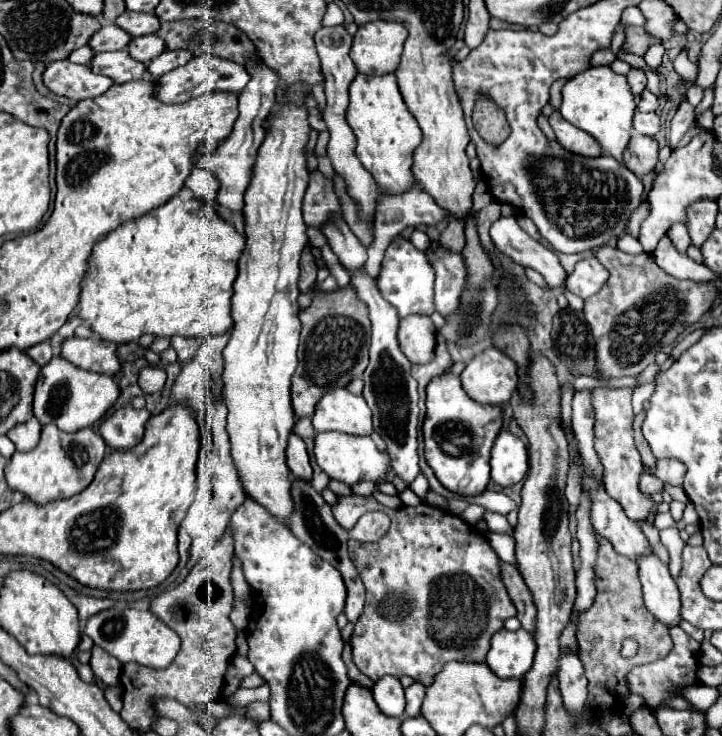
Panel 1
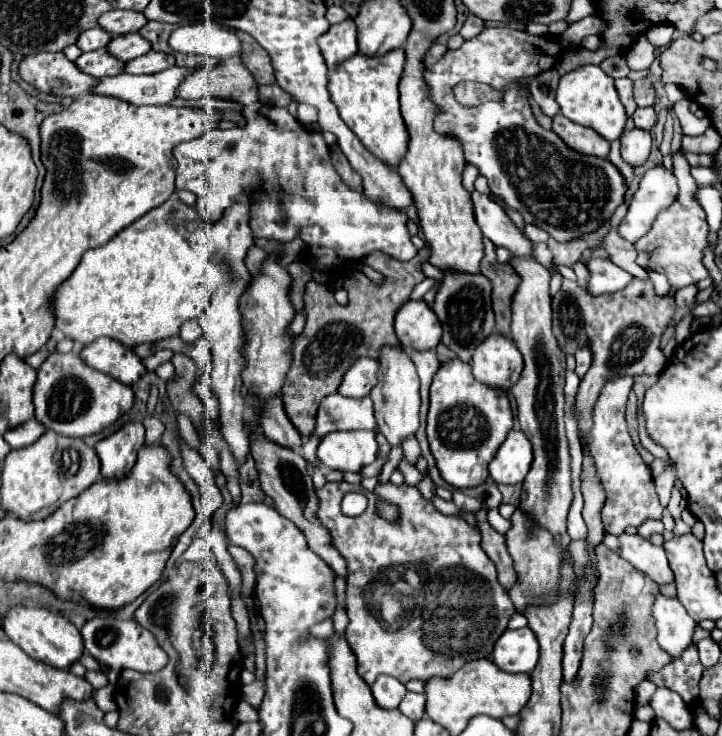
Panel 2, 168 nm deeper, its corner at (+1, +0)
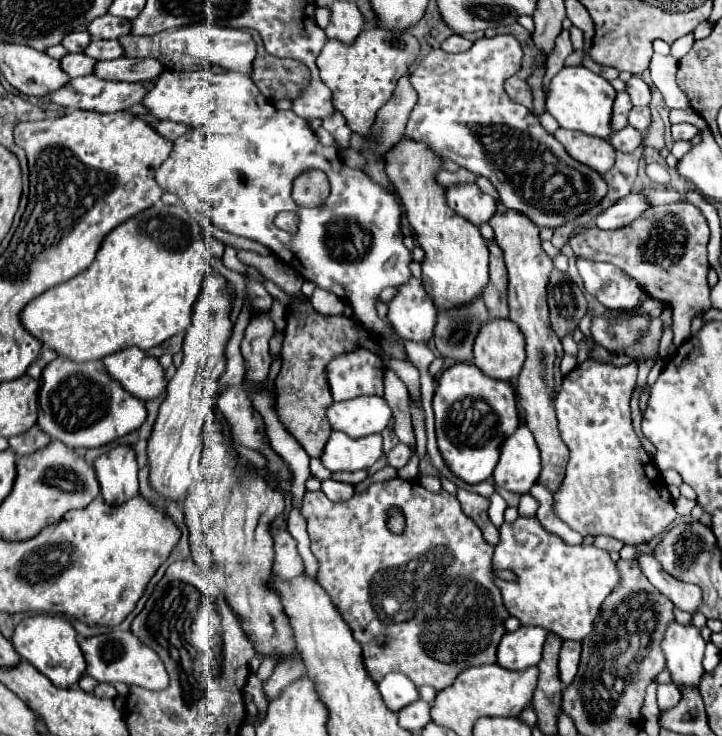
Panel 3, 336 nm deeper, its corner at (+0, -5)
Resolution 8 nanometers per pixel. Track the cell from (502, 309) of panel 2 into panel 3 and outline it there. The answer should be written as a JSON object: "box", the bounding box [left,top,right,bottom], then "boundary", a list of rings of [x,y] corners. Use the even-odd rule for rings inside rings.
{"box":[483,240,509,318],"boundary":[[[495,240],[489,242],[489,286],[483,292],[483,302],[489,310],[491,318],[507,318],[509,316],[509,306],[507,306],[507,268],[503,262],[503,252],[497,246]]]}

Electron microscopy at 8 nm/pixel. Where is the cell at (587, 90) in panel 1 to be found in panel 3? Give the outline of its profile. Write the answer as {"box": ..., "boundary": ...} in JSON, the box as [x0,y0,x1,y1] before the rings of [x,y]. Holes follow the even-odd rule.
{"box":[545,66,615,140],"boundary":[[[575,66],[575,68],[563,68],[559,74],[551,78],[545,108],[559,122],[561,128],[579,130],[607,140],[609,134],[613,132],[611,130],[613,100],[615,100],[615,90],[605,78],[587,70],[585,66]]]}

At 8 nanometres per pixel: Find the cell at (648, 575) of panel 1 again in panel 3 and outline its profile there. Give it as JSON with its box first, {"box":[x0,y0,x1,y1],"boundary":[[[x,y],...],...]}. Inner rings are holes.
{"box":[661,622,705,688],"boundary":[[[671,622],[667,626],[661,646],[667,658],[671,680],[679,688],[699,688],[699,682],[705,674],[703,668],[705,640],[701,638],[699,628]]]}

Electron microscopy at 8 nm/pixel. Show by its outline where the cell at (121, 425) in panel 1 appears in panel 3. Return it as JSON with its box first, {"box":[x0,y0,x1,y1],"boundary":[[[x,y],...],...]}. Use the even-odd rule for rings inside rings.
{"box":[95,446,137,506],"boundary":[[[117,446],[95,460],[101,496],[109,506],[121,506],[137,496],[137,460],[131,446]]]}

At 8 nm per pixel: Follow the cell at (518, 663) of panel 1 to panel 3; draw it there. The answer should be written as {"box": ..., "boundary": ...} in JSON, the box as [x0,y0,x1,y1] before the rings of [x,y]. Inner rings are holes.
{"box":[497,626,547,670],"boundary":[[[521,626],[515,632],[507,632],[497,648],[497,664],[507,670],[525,670],[539,664],[545,638],[547,630],[537,626]]]}

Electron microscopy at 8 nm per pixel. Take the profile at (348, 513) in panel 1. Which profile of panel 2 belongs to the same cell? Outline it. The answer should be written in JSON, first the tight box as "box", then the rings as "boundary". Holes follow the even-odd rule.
{"box":[316,481,514,685],"boundary":[[[340,481],[340,483],[326,483],[322,489],[316,491],[318,499],[320,499],[320,509],[318,509],[318,517],[320,521],[328,527],[328,531],[332,533],[332,539],[334,539],[334,545],[336,549],[344,555],[344,559],[348,561],[348,587],[346,587],[346,613],[348,613],[348,619],[350,619],[350,625],[346,629],[346,641],[352,649],[352,653],[356,655],[356,661],[358,661],[358,675],[368,683],[372,685],[376,681],[376,677],[380,673],[386,673],[386,675],[392,675],[396,677],[398,681],[406,683],[410,679],[420,679],[420,681],[428,681],[430,677],[450,677],[454,671],[458,671],[464,663],[472,661],[472,659],[484,659],[484,657],[490,657],[492,649],[494,649],[494,643],[496,639],[506,631],[506,625],[508,625],[508,619],[514,615],[514,603],[510,601],[510,595],[506,593],[506,589],[498,583],[496,579],[496,567],[494,563],[486,557],[486,553],[482,551],[480,547],[480,531],[476,527],[470,527],[466,521],[462,521],[460,517],[446,517],[442,515],[440,511],[434,509],[434,505],[430,501],[426,501],[414,487],[410,485],[376,485],[376,489],[370,493],[366,491],[362,485],[350,485],[346,481]],[[348,491],[356,491],[356,493],[362,493],[368,497],[368,509],[360,515],[360,517],[346,517],[342,515],[340,511],[340,501],[342,497],[348,493]],[[378,501],[386,501],[390,505],[394,505],[398,509],[398,519],[396,521],[388,521],[384,517],[378,515],[376,511],[376,505]]]}

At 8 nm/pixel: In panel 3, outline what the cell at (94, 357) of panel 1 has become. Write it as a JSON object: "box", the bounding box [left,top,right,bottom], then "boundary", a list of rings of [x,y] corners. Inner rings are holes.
{"box":[103,346,167,400],"boundary":[[[137,346],[103,358],[103,364],[109,374],[139,400],[157,398],[167,388],[165,370],[159,360],[139,350]]]}

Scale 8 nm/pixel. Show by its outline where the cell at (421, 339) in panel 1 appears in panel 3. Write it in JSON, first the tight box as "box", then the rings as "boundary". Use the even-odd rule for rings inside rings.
{"box":[387,278,437,342],"boundary":[[[413,278],[399,286],[399,292],[389,302],[387,320],[403,340],[427,342],[433,336],[437,324],[437,310],[421,286],[421,280]]]}

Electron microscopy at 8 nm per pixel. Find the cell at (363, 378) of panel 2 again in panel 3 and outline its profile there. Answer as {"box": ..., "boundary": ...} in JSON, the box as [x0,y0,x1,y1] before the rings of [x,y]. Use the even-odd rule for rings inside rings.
{"box":[327,348,383,402],"boundary":[[[365,348],[341,354],[327,364],[327,382],[335,402],[363,394],[383,396],[383,362]]]}

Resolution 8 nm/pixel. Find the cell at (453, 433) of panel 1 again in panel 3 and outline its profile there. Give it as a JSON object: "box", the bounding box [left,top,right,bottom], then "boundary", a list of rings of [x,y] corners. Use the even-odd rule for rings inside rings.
{"box":[433,364,519,484],"boundary":[[[453,364],[439,378],[433,410],[437,444],[453,474],[469,484],[479,484],[491,478],[499,462],[499,446],[503,444],[503,438],[509,438],[519,426],[511,382],[495,382],[475,364]]]}

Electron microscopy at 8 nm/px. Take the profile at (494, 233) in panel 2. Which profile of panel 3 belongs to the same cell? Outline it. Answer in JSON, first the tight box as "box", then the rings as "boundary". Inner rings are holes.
{"box":[445,182,495,226],"boundary":[[[475,182],[445,186],[445,200],[447,206],[475,226],[491,220],[495,214],[495,200],[489,194],[483,194]]]}

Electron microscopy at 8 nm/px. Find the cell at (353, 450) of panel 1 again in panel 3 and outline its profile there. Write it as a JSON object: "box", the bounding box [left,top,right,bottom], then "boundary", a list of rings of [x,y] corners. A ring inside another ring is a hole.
{"box":[321,430,383,470],"boundary":[[[335,430],[325,446],[321,462],[331,470],[349,470],[349,468],[371,468],[383,454],[381,434],[371,434],[367,438],[349,438],[347,434]]]}

